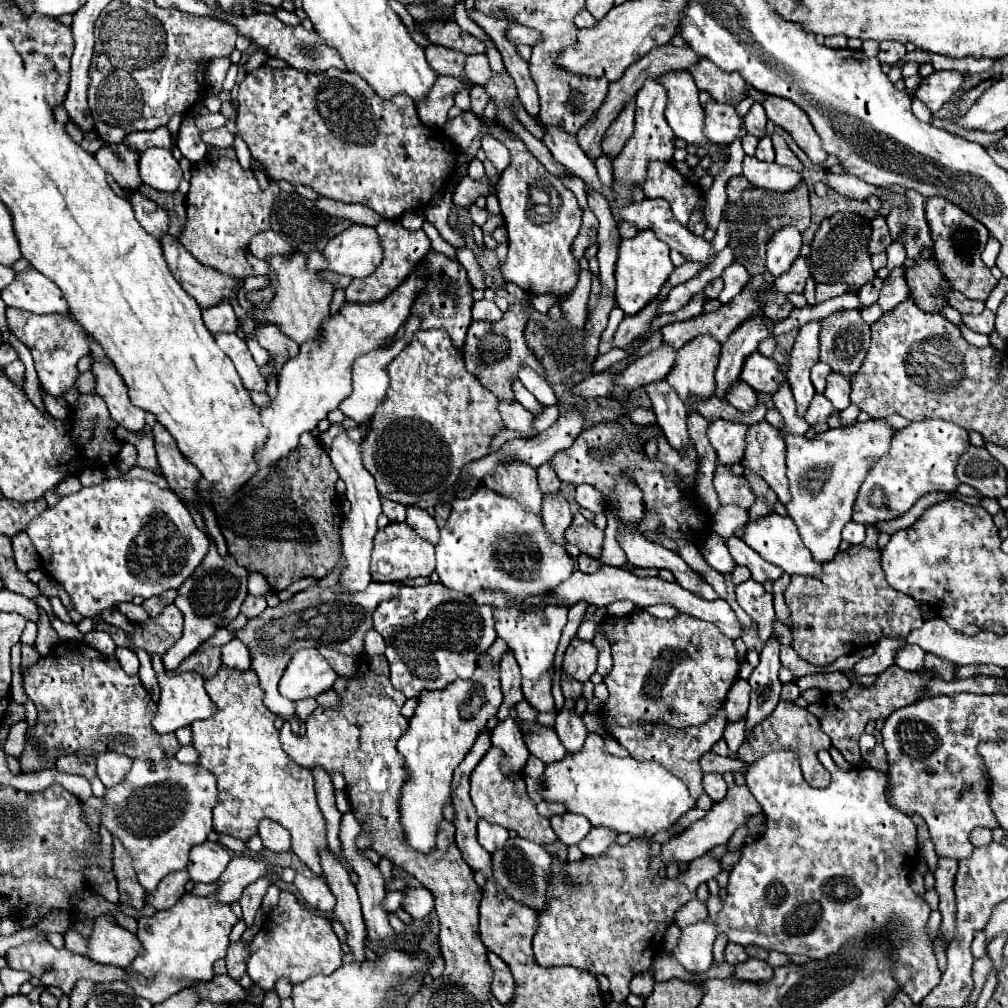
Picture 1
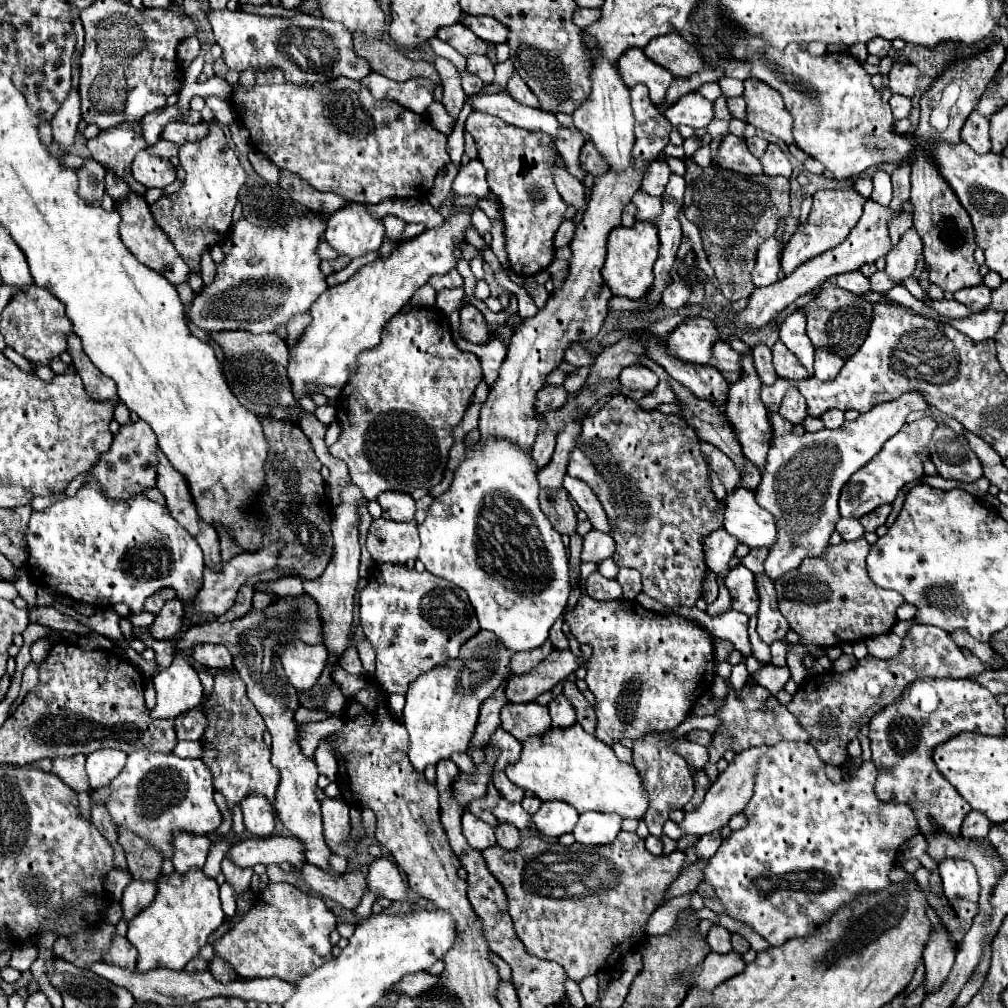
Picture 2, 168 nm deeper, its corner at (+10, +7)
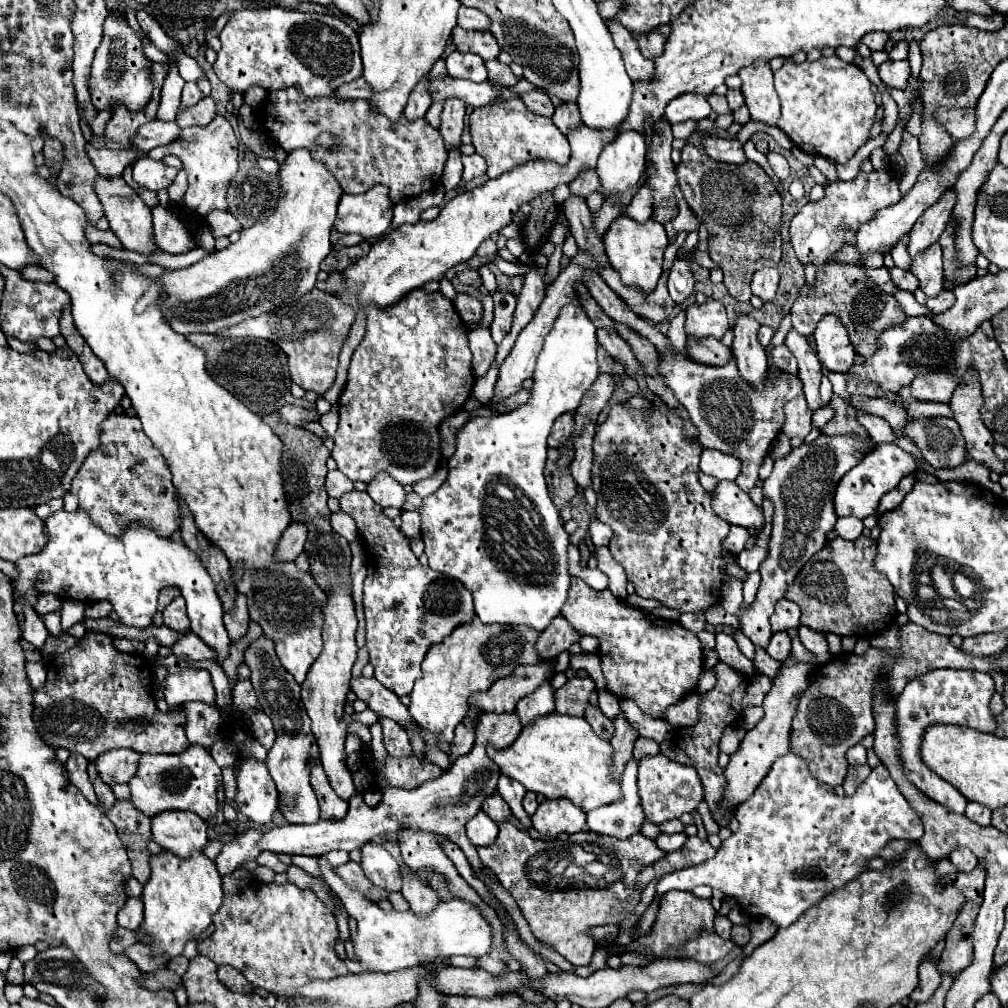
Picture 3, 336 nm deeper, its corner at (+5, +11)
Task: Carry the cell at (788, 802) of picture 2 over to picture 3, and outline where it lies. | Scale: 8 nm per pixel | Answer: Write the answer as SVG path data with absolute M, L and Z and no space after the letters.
M793 751L775 759L769 773L757 787L757 793L737 807L735 817L739 821L739 831L721 843L717 855L701 865L665 875L658 881L655 899L660 899L670 890L691 891L697 886L707 885L737 899L741 909L751 917L767 917L777 927L789 927L823 897L845 887L859 873L863 873L869 861L875 859L889 841L903 837L907 837L907 841L917 841L923 837L921 819L905 801L883 765L873 767L869 777L853 795L837 795L833 787L815 779L807 767L807 761Z

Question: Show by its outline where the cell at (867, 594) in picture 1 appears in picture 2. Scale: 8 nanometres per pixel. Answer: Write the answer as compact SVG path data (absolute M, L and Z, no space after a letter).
M864 537L828 545L820 557L804 559L798 569L788 571L776 581L778 609L804 643L826 649L882 635L892 629L896 623L896 609L904 603L904 597L896 591L872 585L872 579L866 573L868 551L870 545Z

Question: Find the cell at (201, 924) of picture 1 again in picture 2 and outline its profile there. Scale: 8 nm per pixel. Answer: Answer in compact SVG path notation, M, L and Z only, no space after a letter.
M192 869L192 873L172 873L172 875L160 875L158 877L158 891L152 901L140 915L136 915L128 923L128 941L138 949L138 971L150 971L156 967L168 967L168 969L182 969L192 957L196 957L198 949L206 945L208 935L224 923L226 915L220 907L218 897L218 883L204 875L202 869Z

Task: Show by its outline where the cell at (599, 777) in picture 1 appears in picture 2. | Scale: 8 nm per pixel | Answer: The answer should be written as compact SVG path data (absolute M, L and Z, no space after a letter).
M580 723L564 729L548 729L548 737L532 737L522 745L520 759L506 765L506 775L518 787L532 791L542 801L564 801L578 813L618 813L624 819L640 819L648 809L648 797L634 765L622 763L612 747L586 733Z

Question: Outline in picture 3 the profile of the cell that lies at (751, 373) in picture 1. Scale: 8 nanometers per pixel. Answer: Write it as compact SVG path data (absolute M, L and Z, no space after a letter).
M707 337L705 341L687 341L687 349L689 357L697 363L703 365L713 365L713 367L721 367L731 359L731 349L725 347L719 339L715 337Z

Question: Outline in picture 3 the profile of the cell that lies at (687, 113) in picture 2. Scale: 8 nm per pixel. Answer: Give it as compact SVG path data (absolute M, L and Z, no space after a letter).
M685 93L667 105L665 119L671 125L675 125L675 123L683 123L687 119L693 119L693 121L705 119L705 117L709 117L709 113L711 113L711 105L707 103L707 99L703 95Z

